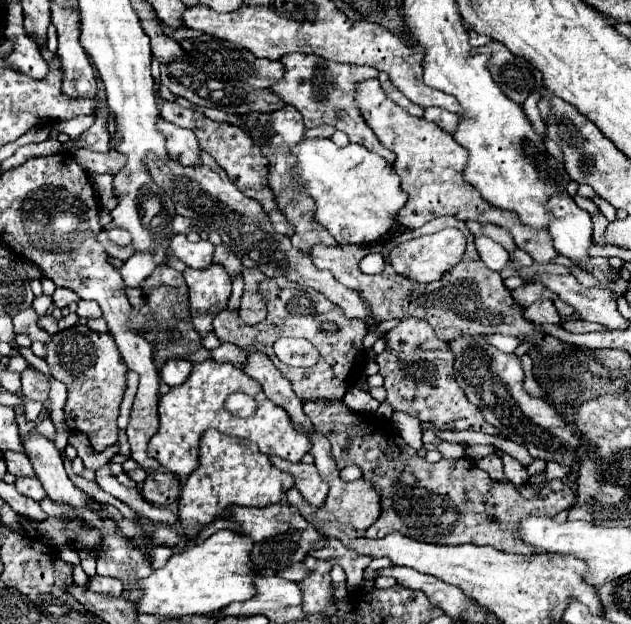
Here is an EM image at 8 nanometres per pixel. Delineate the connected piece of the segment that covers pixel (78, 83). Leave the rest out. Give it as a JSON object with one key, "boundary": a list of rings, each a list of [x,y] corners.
{"boundary":[[[52,2],[52,24],[58,28],[58,58],[64,74],[62,94],[68,98],[96,96],[94,70],[78,40],[78,10],[64,10]]]}

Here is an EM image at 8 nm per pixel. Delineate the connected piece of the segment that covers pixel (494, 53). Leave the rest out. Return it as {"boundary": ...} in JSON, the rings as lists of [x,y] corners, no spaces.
{"boundary":[[[488,42],[486,46],[474,48],[472,54],[488,54],[488,70],[502,92],[522,104],[532,92],[542,88],[542,74],[528,60],[512,54],[500,42]]]}

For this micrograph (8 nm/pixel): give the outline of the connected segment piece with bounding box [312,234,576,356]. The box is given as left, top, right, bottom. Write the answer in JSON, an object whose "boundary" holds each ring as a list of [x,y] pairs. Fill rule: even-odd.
{"boundary":[[[466,236],[466,252],[462,262],[448,272],[446,278],[434,282],[434,284],[418,284],[410,278],[398,276],[388,262],[388,242],[384,248],[354,248],[354,246],[314,246],[312,250],[312,262],[316,268],[326,268],[330,270],[344,286],[358,290],[362,298],[368,302],[374,320],[384,322],[392,318],[420,318],[426,320],[434,330],[436,336],[444,342],[456,340],[460,336],[478,336],[478,334],[508,334],[518,338],[520,342],[530,342],[542,356],[554,356],[568,352],[576,346],[570,346],[546,332],[542,332],[540,326],[532,324],[530,320],[524,318],[524,312],[514,312],[514,298],[510,290],[504,290],[504,282],[498,272],[490,270],[478,256],[474,248],[474,236]],[[370,252],[382,252],[386,260],[384,274],[368,276],[360,272],[358,262],[370,254]]]}

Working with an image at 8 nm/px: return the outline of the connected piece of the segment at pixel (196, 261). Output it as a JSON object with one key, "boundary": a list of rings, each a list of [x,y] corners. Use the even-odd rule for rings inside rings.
{"boundary":[[[178,234],[170,242],[170,248],[188,268],[202,270],[202,268],[208,268],[212,264],[214,246],[208,240],[200,240],[196,244],[192,244],[186,240],[186,234]]]}

